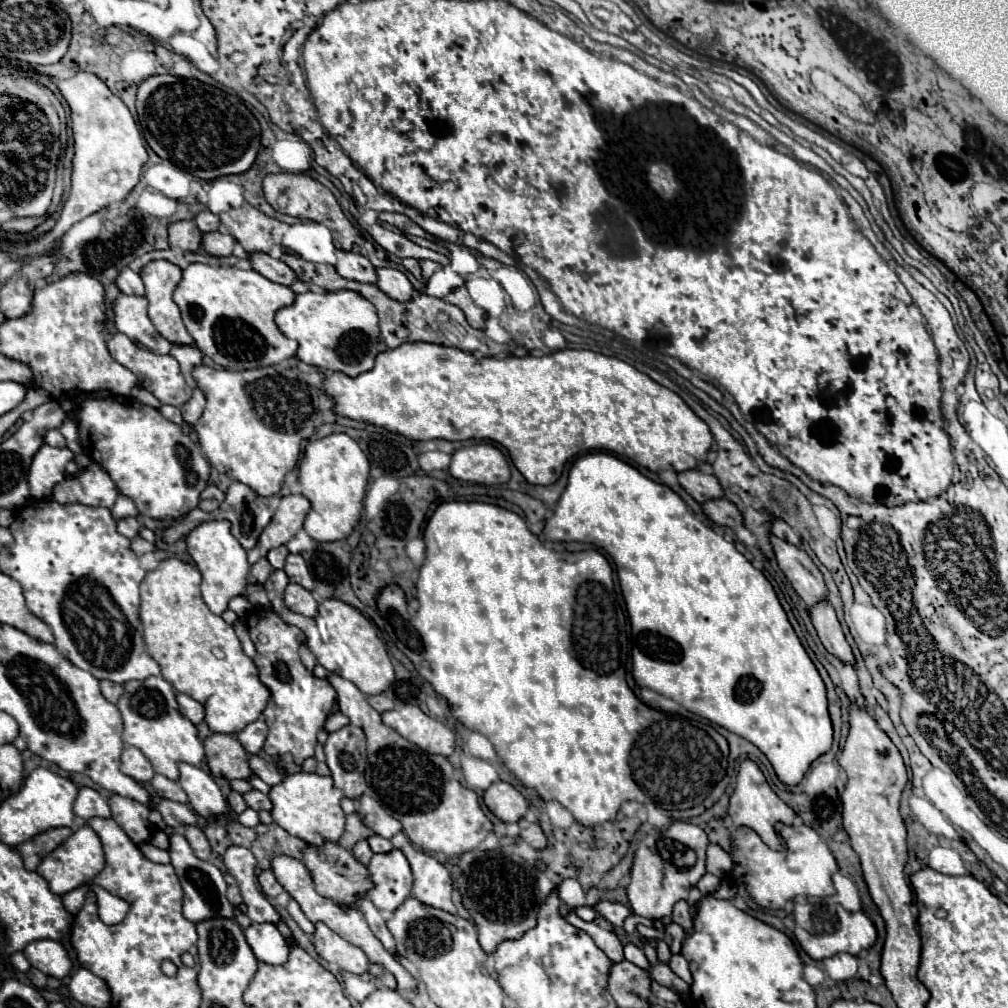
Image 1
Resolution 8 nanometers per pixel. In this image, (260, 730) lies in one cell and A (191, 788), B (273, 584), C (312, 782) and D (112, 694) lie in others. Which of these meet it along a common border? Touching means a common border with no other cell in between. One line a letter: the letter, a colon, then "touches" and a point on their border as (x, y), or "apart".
A: apart
B: apart
C: apart
D: apart

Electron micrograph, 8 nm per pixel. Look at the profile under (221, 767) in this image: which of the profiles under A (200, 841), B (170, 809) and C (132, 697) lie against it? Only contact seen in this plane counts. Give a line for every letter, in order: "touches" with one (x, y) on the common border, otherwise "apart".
A: apart
B: apart
C: touches (204, 752)

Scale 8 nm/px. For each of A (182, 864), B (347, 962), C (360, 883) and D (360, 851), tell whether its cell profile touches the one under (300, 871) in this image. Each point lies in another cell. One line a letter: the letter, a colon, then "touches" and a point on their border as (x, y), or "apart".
A: apart
B: touches (345, 939)
C: touches (320, 893)
D: apart

